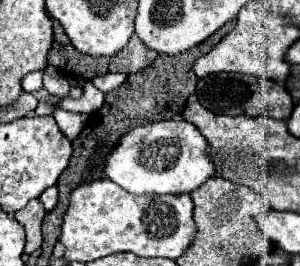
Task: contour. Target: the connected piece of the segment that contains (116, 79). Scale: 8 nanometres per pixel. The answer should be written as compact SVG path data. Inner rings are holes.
M107 73L92 79L92 83L104 94L117 89L125 81L127 75L123 73Z

